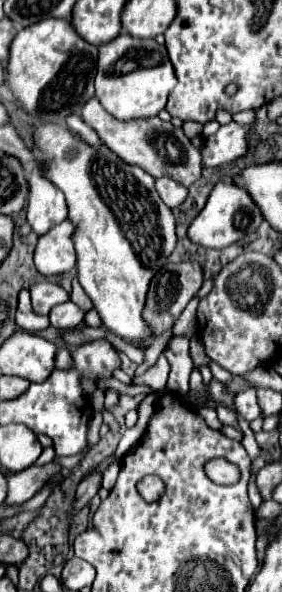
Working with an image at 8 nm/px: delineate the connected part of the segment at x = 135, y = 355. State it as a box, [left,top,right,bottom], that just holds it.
[106,335,144,365]

